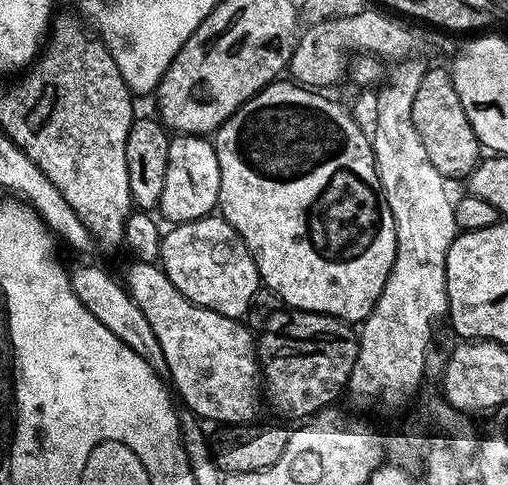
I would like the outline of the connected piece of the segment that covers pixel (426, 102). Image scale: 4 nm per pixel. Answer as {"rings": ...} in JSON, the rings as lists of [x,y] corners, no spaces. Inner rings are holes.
{"rings":[[[426,69],[423,80],[419,84],[419,92],[415,92],[413,123],[415,132],[419,132],[423,140],[423,148],[427,148],[427,156],[431,164],[435,164],[442,178],[464,179],[477,167],[483,154],[483,147],[467,120],[467,112],[463,112],[463,104],[455,92],[453,76],[448,69]]]}

